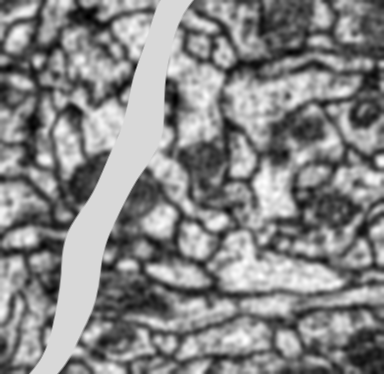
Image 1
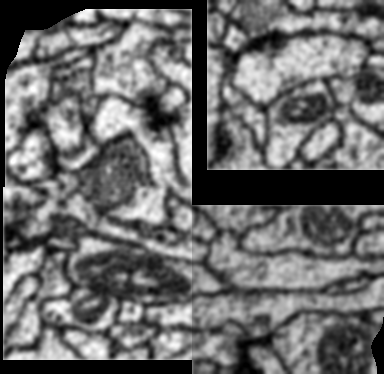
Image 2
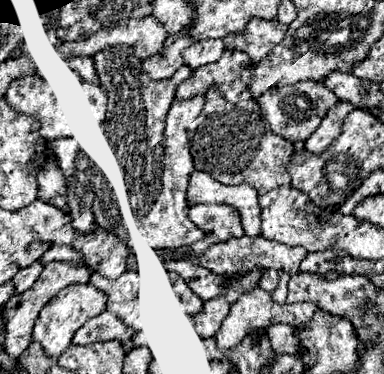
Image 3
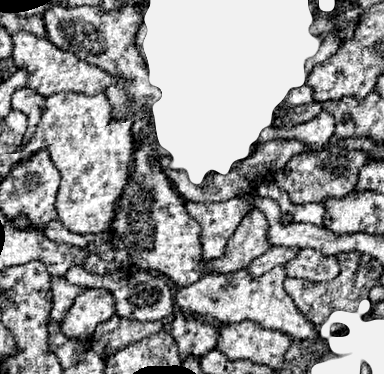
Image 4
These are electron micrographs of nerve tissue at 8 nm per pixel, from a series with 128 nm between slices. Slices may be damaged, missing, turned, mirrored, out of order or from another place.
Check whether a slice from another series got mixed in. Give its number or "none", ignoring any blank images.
none

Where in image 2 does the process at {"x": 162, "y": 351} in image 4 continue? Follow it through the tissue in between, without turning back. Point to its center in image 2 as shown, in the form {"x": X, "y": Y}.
{"x": 93, "y": 348}

